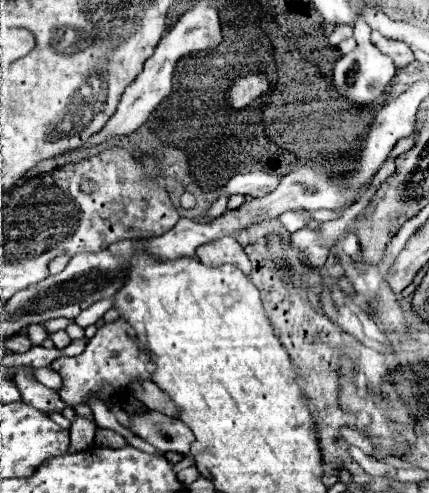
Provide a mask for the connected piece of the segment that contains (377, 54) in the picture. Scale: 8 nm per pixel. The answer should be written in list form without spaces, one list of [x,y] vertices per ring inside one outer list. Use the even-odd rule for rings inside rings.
[[[362,20],[356,22],[354,38],[356,38],[358,46],[356,46],[356,50],[352,50],[350,54],[342,56],[336,62],[334,74],[332,74],[332,84],[340,92],[340,96],[344,100],[348,100],[352,104],[360,104],[360,106],[368,106],[368,104],[376,102],[384,94],[388,82],[392,80],[392,76],[396,72],[392,60],[386,54],[382,54],[380,50],[376,50],[376,46],[370,42],[370,32],[372,30]]]

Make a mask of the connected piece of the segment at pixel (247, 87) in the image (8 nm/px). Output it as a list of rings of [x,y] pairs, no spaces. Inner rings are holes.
[[[248,74],[232,82],[228,90],[230,106],[232,108],[244,108],[248,106],[254,98],[258,98],[262,92],[268,90],[268,80],[262,74]]]

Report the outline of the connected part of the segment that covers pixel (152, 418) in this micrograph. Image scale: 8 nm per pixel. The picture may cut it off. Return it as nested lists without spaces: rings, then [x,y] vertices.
[[[144,410],[142,414],[130,414],[130,432],[146,442],[150,442],[156,450],[162,452],[180,452],[180,454],[188,454],[190,452],[190,444],[192,444],[192,432],[188,426],[184,426],[184,422],[180,422],[178,418],[168,418],[162,412],[156,410]]]

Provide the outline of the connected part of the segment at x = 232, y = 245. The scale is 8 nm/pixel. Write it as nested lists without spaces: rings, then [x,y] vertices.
[[[224,236],[224,238],[218,238],[218,240],[212,240],[212,242],[206,242],[206,244],[198,246],[196,256],[200,258],[202,264],[212,264],[212,266],[232,264],[232,266],[240,268],[246,276],[252,270],[250,260],[244,254],[242,246],[230,236]]]

